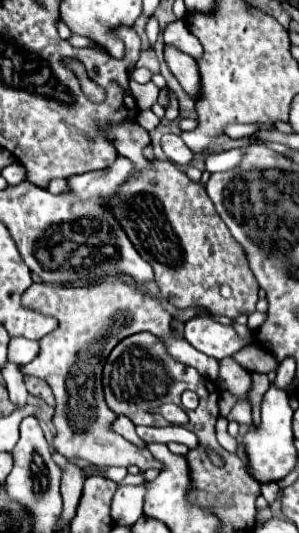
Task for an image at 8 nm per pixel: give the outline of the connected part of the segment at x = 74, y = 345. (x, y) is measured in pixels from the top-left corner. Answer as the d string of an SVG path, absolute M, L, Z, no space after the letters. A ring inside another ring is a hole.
M122 276L106 278L104 282L92 284L92 286L54 286L54 284L46 284L46 282L32 284L32 286L40 286L42 306L58 306L58 328L40 340L38 356L30 364L22 366L24 374L32 374L36 378L46 380L56 396L56 414L54 414L52 422L54 422L58 434L54 436L54 442L52 442L54 452L66 456L71 463L78 465L83 470L90 464L94 464L94 466L124 466L124 468L138 466L142 472L148 468L162 470L162 462L156 460L154 456L150 456L150 452L146 448L138 448L132 442L124 440L122 436L118 436L110 430L110 424L114 422L116 416L106 406L104 392L102 392L102 368L104 368L108 354L114 350L114 346L118 342L124 340L124 336L132 336L138 332L150 332L166 344L166 350L170 352L170 356L174 356L174 360L196 368L202 376L206 376L210 380L218 378L218 360L198 352L184 338L174 336L172 328L170 328L172 316L162 308L162 304L148 292L142 292L134 282L126 282Z

